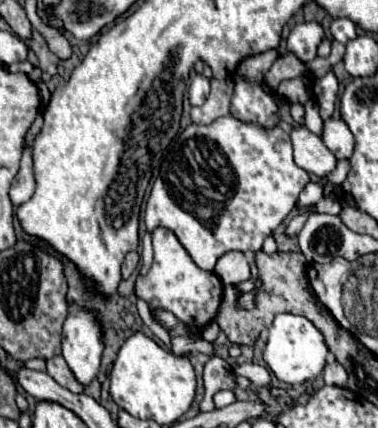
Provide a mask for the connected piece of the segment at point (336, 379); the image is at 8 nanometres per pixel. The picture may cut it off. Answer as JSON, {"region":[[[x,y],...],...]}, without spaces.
{"region":[[[329,362],[323,368],[323,380],[325,384],[333,384],[333,386],[343,386],[347,380],[347,372],[343,370],[343,366],[339,366],[337,362]]]}

